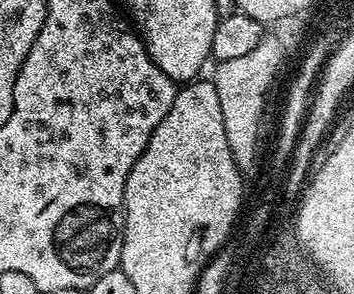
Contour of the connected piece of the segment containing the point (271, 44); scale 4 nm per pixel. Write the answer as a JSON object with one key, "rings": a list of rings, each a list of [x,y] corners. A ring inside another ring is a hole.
{"rings":[[[263,36],[262,41],[248,55],[240,55],[240,59],[228,59],[217,66],[218,70],[212,74],[212,80],[216,87],[216,95],[220,99],[220,111],[224,115],[224,135],[228,135],[228,147],[232,147],[233,158],[237,158],[241,163],[250,163],[254,147],[254,124],[256,124],[258,111],[261,108],[261,102],[267,94],[268,83],[271,74],[274,73],[274,64],[277,59],[283,55],[279,44],[272,36]]]}

